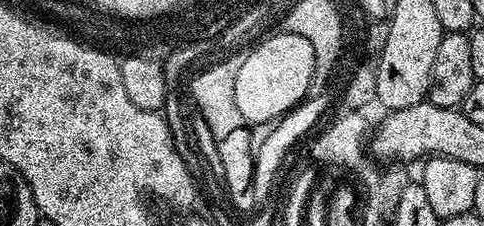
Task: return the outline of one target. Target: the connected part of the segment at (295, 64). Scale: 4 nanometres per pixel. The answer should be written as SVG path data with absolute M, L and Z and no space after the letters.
M290 33L271 35L264 43L252 46L237 74L237 106L241 120L248 124L285 116L308 98L315 72L313 45L305 37Z

